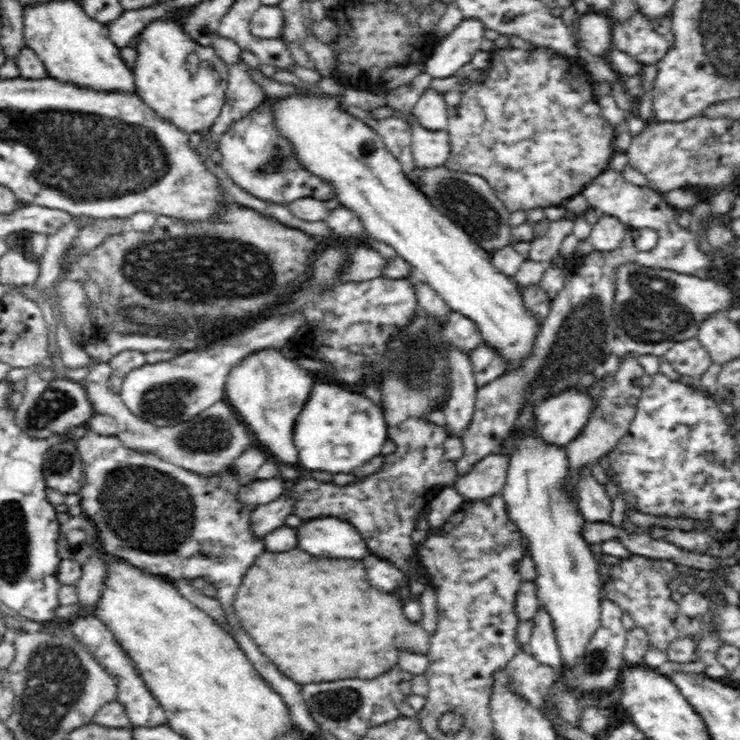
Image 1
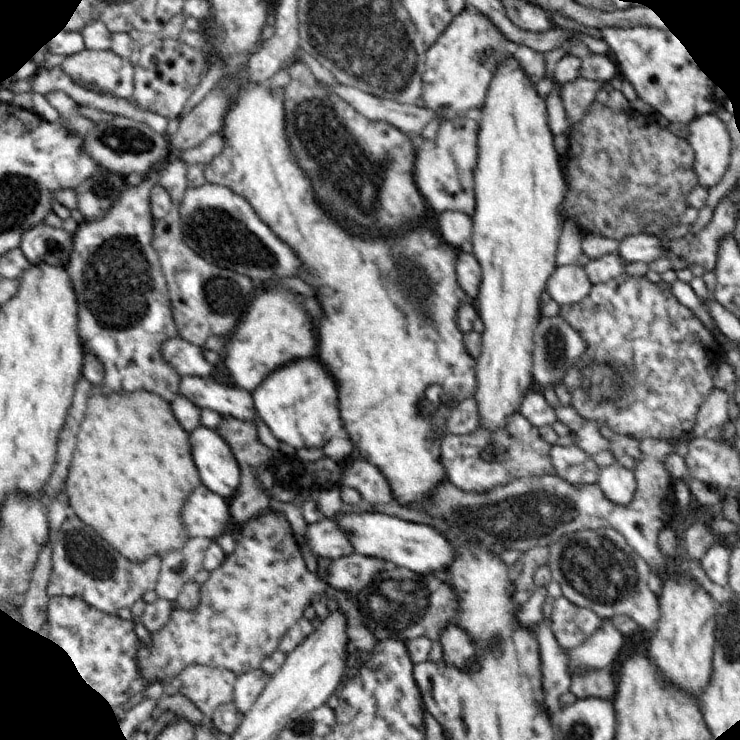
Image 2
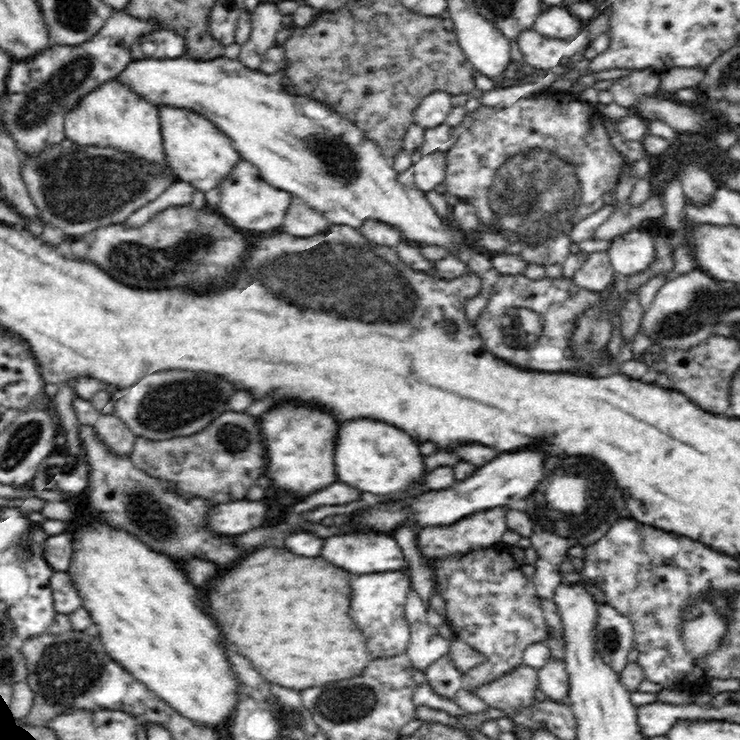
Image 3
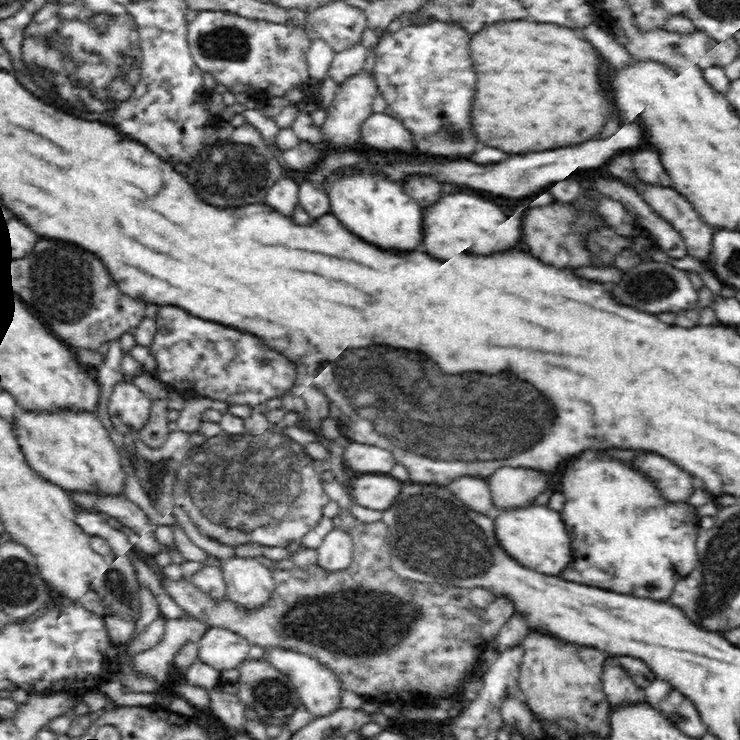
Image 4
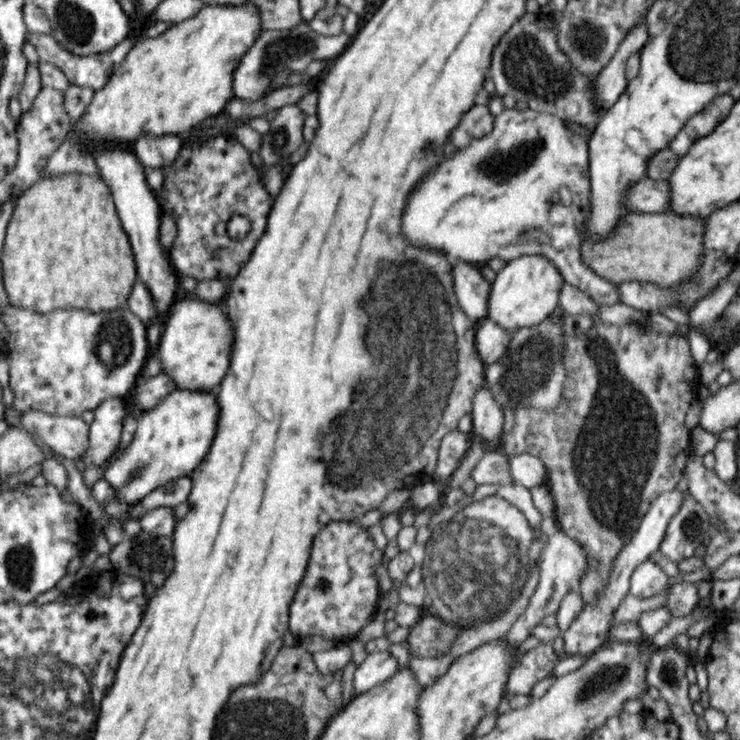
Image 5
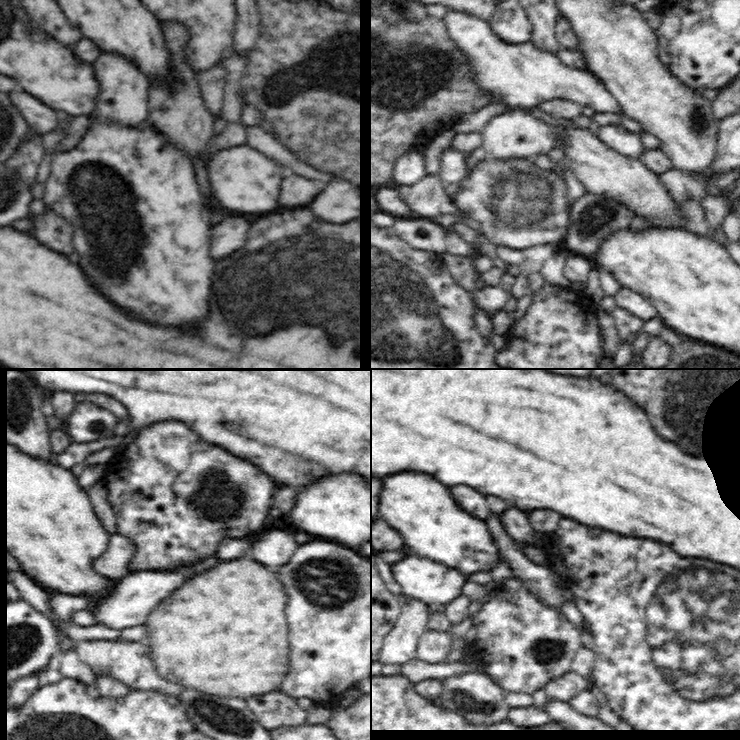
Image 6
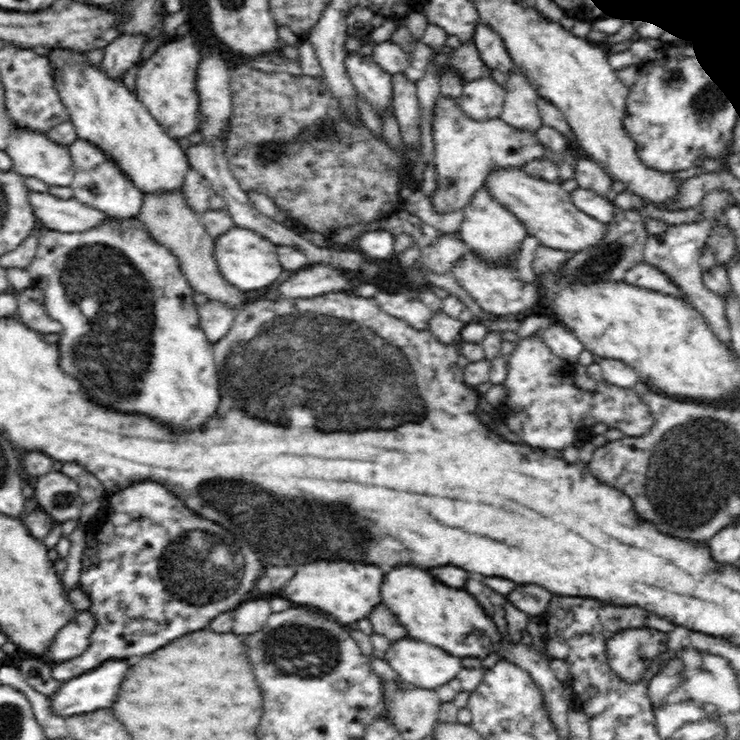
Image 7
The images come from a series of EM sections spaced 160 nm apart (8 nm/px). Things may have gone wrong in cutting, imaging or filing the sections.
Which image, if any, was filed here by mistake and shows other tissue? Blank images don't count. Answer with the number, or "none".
none

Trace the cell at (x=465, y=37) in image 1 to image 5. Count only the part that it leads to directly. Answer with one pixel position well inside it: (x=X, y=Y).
(x=528, y=470)

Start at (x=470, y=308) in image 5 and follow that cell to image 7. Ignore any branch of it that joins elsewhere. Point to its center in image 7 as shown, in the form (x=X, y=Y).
(x=216, y=319)

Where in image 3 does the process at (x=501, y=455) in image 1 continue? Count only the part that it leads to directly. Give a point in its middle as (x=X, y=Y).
(x=484, y=528)

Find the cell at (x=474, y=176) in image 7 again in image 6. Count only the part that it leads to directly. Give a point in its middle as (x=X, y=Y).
(x=525, y=75)

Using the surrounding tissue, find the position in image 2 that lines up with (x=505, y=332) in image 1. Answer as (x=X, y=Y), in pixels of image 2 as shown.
(x=484, y=452)

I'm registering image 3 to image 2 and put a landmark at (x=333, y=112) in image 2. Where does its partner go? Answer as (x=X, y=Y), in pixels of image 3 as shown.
(x=138, y=245)

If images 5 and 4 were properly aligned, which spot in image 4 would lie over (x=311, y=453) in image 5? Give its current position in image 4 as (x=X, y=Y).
(x=343, y=324)

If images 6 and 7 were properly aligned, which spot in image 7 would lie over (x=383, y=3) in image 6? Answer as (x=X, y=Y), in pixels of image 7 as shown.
(x=356, y=67)

